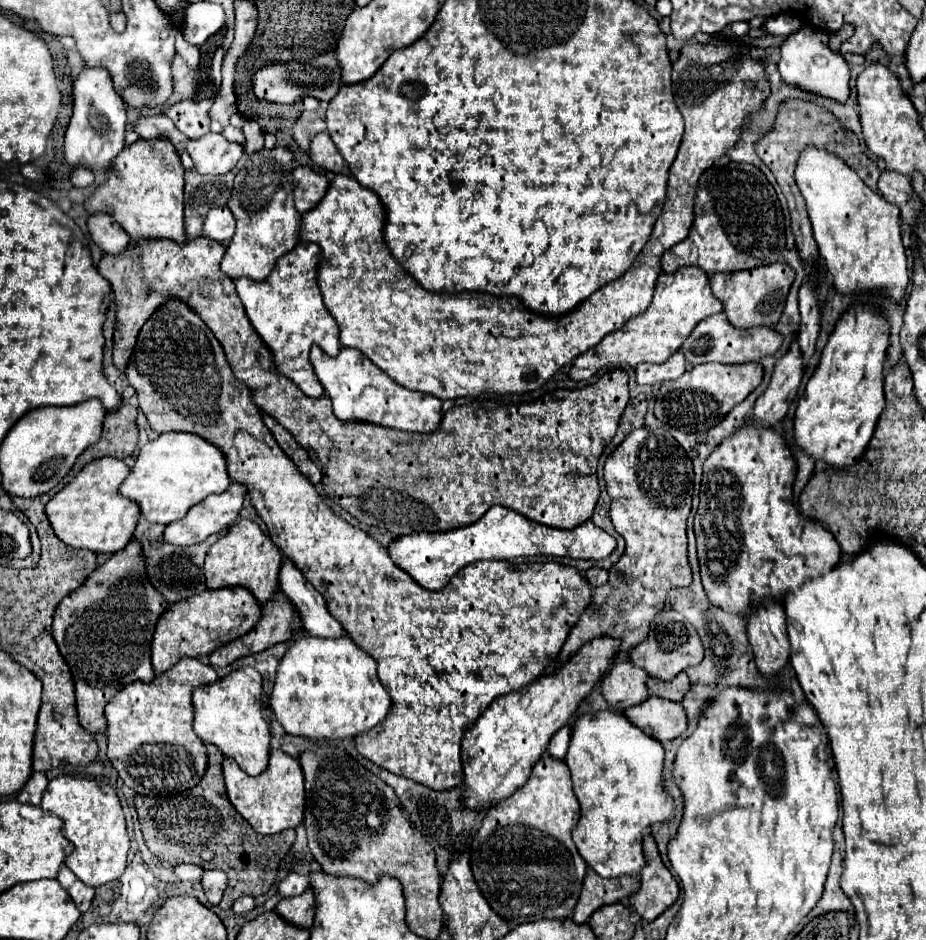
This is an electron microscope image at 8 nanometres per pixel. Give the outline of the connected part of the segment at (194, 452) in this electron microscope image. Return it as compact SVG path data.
M167 432L159 434L141 448L131 474L119 488L119 494L133 500L147 522L167 526L175 520L181 520L187 510L199 504L203 498L225 492L229 484L231 480L227 476L225 458L219 448L205 444L205 440L195 434Z

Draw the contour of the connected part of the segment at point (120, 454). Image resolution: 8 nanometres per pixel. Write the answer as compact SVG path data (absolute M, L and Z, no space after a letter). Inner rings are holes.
M129 404L119 406L115 412L107 412L107 416L103 420L101 440L97 444L93 444L91 448L87 448L83 452L83 456L79 456L79 460L77 460L79 470L83 468L83 464L87 464L89 460L95 460L95 458L111 456L111 458L123 460L123 458L131 456L137 446L135 418L137 418L137 408L129 406Z

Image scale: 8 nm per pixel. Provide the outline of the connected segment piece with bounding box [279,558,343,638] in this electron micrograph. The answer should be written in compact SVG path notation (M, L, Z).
M283 558L281 562L279 588L287 596L287 600L297 608L303 628L311 636L339 638L343 634L341 624L327 610L325 598L319 596L313 584L307 582L303 572L289 558Z

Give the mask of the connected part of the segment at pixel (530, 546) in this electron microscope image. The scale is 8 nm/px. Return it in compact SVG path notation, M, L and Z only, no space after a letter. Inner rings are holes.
M493 506L479 518L475 524L465 528L455 528L447 532L413 532L407 536L395 538L387 552L395 564L409 572L409 576L423 586L425 590L441 590L449 584L453 574L461 570L465 564L475 560L511 560L511 558L525 558L525 556L559 556L559 558L579 558L579 560L603 560L611 556L617 548L617 540L595 526L591 520L581 524L573 530L557 530L551 526L543 526L533 522L513 510L503 506Z

